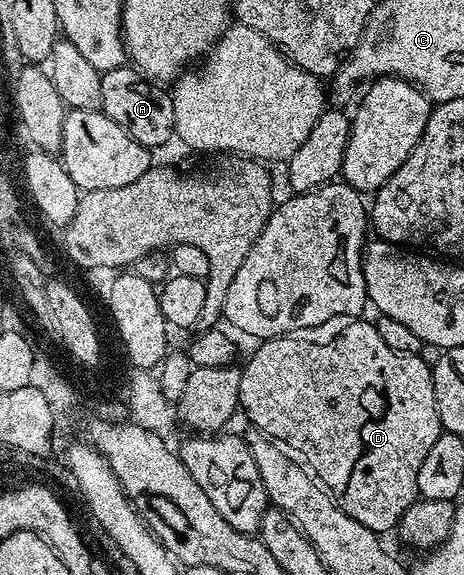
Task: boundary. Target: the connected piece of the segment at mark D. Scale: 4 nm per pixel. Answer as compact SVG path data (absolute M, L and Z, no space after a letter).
M351 319L347 325L335 337L335 345L318 345L315 341L302 341L302 336L288 335L286 337L273 337L262 342L263 345L247 361L247 366L242 366L237 382L237 401L247 412L247 417L252 421L254 428L258 432L282 443L288 450L300 453L304 457L306 468L317 478L320 485L328 490L335 498L335 504L345 515L357 519L365 527L369 527L376 535L383 535L386 529L394 530L399 524L399 520L405 515L405 511L419 497L417 487L417 475L421 471L421 463L425 463L425 455L429 455L433 443L437 443L440 433L444 432L444 427L439 422L437 415L437 403L435 402L435 388L433 387L433 372L430 364L426 365L422 356L414 353L398 353L393 351L393 347L388 347L381 340L381 335L377 335L377 327L370 320Z

